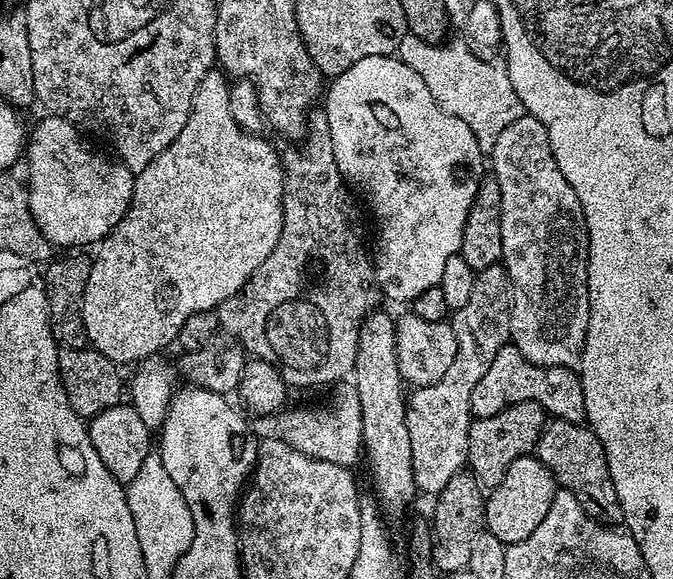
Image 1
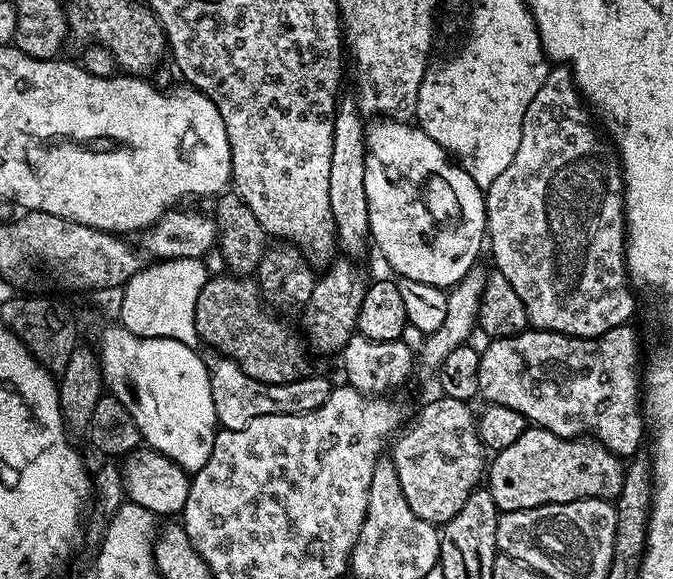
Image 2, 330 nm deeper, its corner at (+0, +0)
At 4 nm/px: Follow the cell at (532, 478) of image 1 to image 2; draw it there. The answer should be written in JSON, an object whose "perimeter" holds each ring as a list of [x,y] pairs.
{"perimeter":[[[530,426],[506,450],[491,457],[486,468],[486,487],[500,512],[590,498],[615,501],[622,490],[625,467],[625,461],[599,440],[562,438],[545,428]]]}

